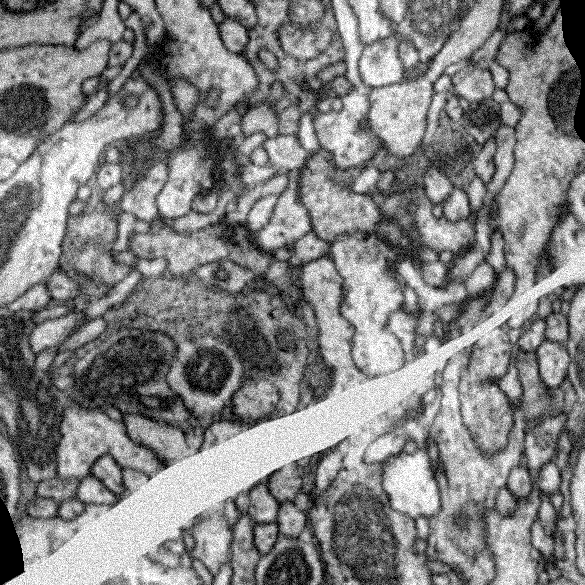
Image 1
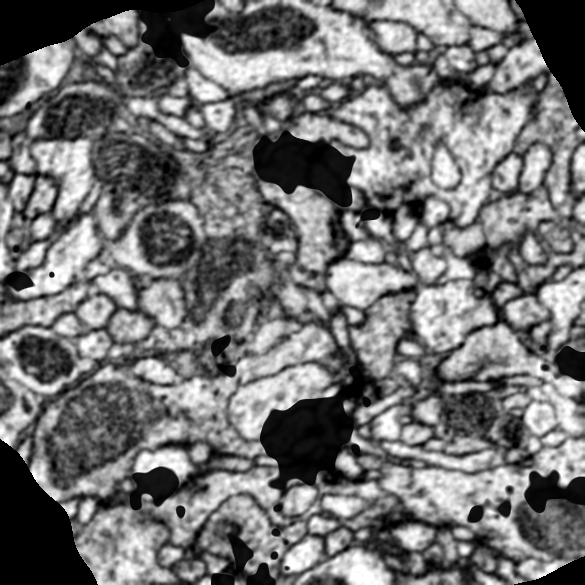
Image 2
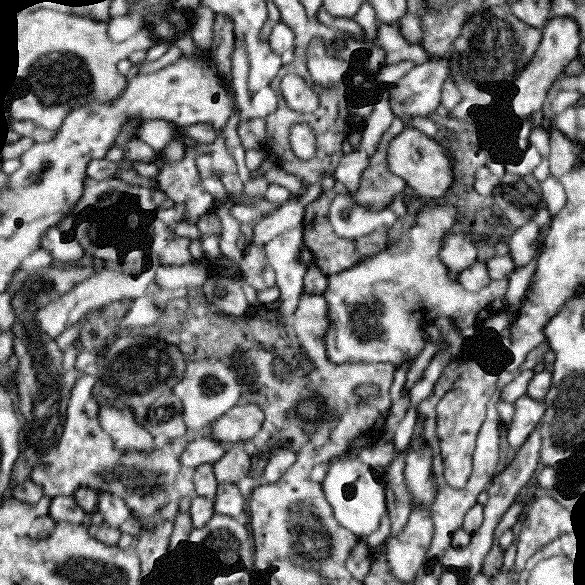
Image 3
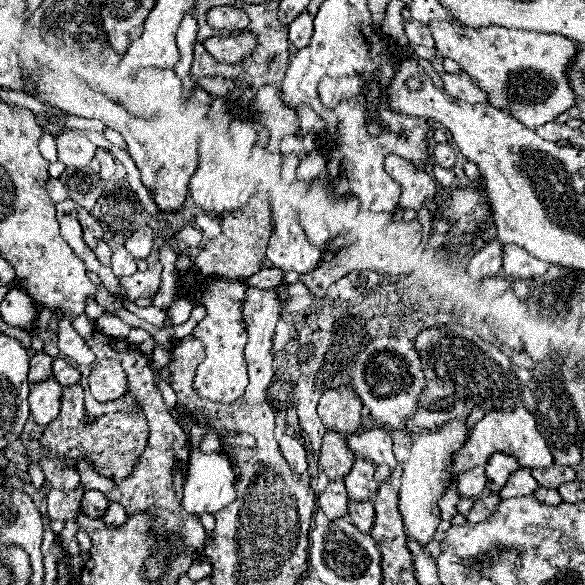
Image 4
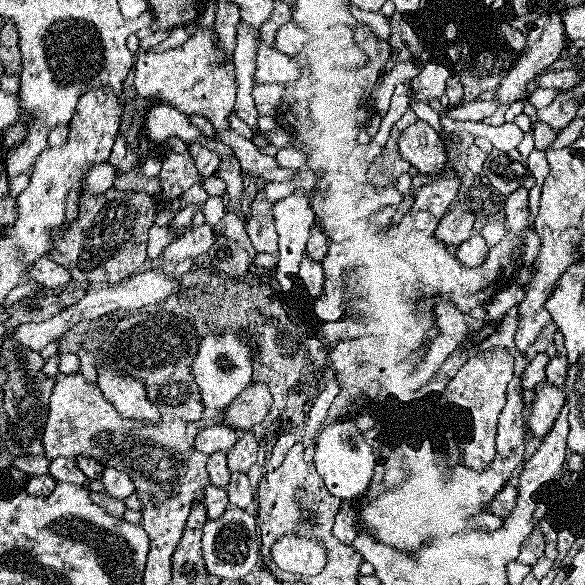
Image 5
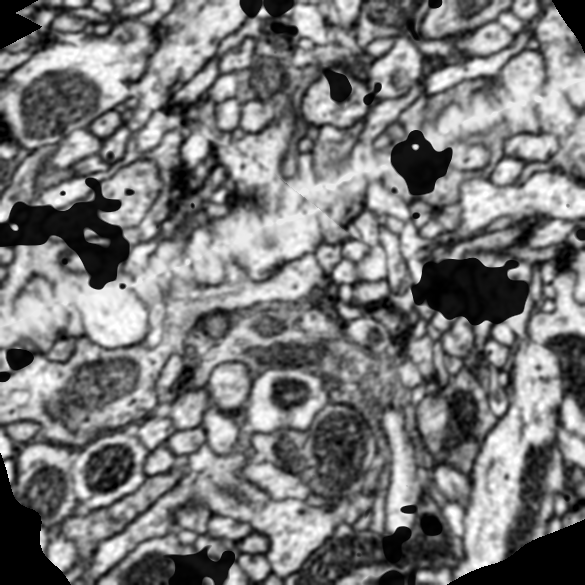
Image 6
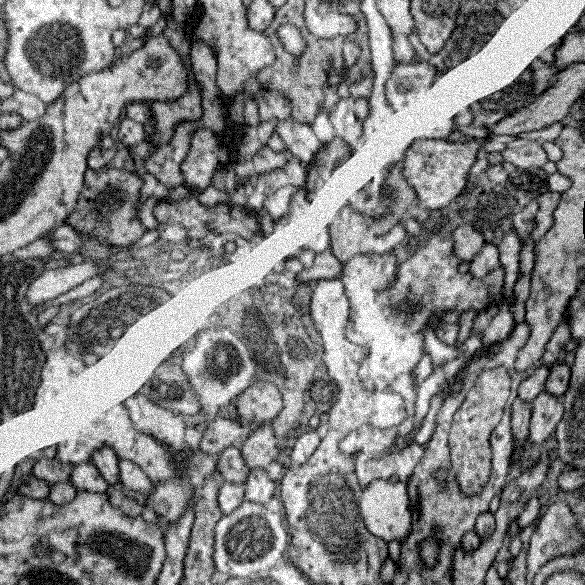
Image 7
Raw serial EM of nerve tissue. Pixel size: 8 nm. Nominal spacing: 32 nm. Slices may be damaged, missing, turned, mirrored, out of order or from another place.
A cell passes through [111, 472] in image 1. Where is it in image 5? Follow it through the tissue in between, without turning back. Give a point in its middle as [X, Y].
[93, 471]

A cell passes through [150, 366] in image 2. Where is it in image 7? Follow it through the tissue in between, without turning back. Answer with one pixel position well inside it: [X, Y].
[308, 442]

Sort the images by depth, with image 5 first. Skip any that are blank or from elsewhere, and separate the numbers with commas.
5, 3, 6, 7, 1, 4, 2

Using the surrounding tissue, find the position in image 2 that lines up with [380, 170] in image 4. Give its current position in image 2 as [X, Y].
[363, 153]

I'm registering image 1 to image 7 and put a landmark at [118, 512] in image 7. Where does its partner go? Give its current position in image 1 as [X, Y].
[156, 566]

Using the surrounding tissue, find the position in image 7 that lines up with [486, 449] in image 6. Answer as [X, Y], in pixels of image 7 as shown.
[72, 194]

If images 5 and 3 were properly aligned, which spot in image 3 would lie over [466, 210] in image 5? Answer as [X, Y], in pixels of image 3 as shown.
[470, 238]

